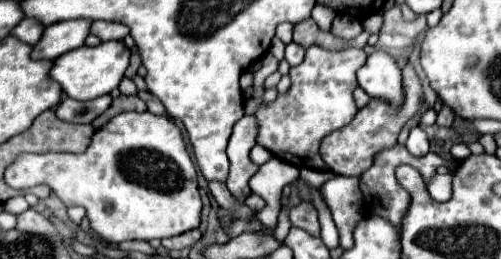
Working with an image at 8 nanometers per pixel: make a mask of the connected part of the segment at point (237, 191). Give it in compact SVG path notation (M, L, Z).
M244 115L240 121L236 121L234 131L230 135L230 173L226 185L238 203L246 203L246 199L250 197L252 191L248 187L248 179L258 171L258 165L250 161L250 149L256 145L256 133L256 119L252 115Z

